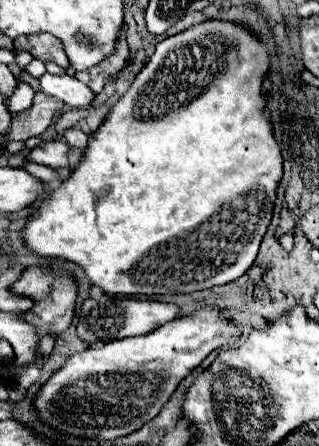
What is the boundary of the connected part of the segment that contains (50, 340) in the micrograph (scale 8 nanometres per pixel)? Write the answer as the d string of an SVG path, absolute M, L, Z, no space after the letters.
M44 332L44 334L42 334L42 338L40 338L40 352L42 352L40 356L42 356L42 360L50 356L52 348L54 348L54 340L56 340L54 334L50 334L50 332Z

